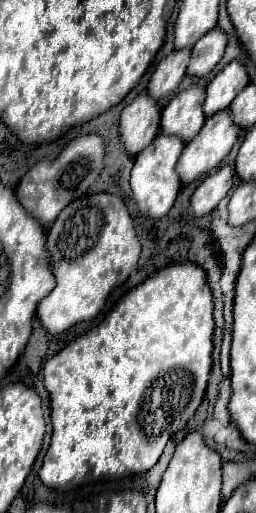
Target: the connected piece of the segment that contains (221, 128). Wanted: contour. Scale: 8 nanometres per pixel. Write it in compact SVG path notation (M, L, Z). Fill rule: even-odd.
M230 111L216 113L208 117L200 133L186 143L176 171L184 185L200 179L202 175L214 171L220 161L230 153L238 139L238 127L232 123Z

